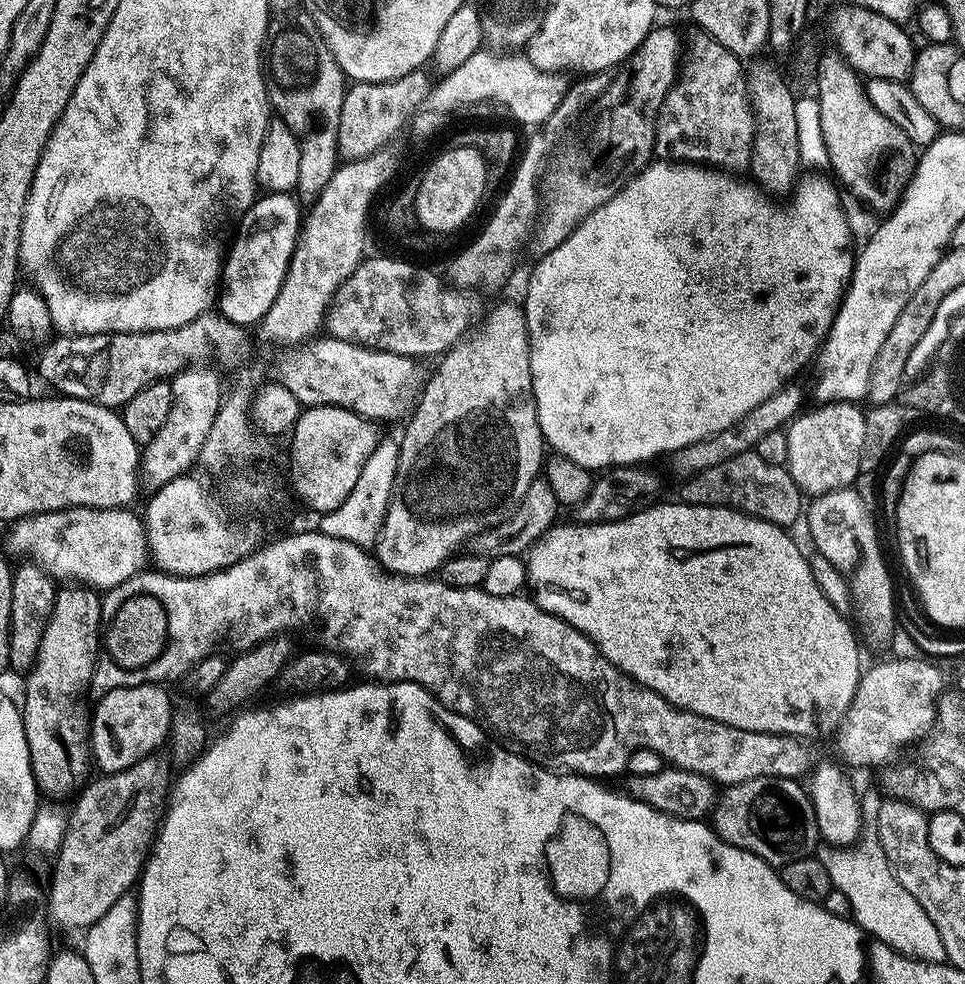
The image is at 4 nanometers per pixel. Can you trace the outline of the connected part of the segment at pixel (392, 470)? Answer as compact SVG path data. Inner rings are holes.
M381 439L376 445L376 451L370 454L370 458L366 458L366 466L362 466L362 474L358 474L358 483L354 485L354 490L350 490L350 498L346 498L338 510L323 513L319 517L319 531L330 534L330 538L342 538L361 546L375 545L392 497L399 457L399 443L395 439Z

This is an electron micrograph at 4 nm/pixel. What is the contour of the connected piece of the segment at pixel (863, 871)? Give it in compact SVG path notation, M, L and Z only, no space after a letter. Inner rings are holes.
M865 835L855 846L821 847L818 855L822 866L826 866L826 874L830 874L833 889L846 894L850 901L851 919L862 931L911 960L931 964L947 961L946 946L942 946L938 929L934 922L930 922L926 910L918 906L914 894L909 894L906 886L894 878L894 870L875 835Z

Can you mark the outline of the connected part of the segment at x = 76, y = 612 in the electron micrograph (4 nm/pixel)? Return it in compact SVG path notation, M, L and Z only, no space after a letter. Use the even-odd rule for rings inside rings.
M80 582L69 585L69 588L57 587L52 613L46 622L36 660L26 673L28 681L24 684L24 704L22 700L26 742L30 746L30 762L32 772L36 775L36 783L40 786L50 784L58 790L72 787L87 770L88 764L90 768L90 724L85 713L84 716L80 713L80 704L76 699L84 687L92 684L96 662L102 655L101 593Z

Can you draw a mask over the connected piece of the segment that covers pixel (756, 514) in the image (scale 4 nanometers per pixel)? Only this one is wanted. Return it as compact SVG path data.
M755 450L746 454L738 454L738 458L730 458L727 462L718 462L718 466L710 466L710 470L696 472L687 477L680 488L679 499L694 506L710 506L711 508L732 508L736 512L744 512L759 520L788 530L796 519L801 519L806 508L806 500L794 478L785 466L770 466L770 462L762 462Z

